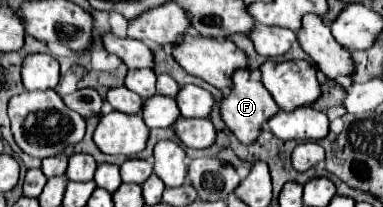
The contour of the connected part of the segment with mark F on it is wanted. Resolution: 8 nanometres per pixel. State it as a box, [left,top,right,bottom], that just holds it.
[220,69,276,145]

